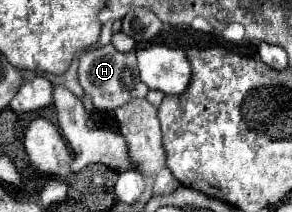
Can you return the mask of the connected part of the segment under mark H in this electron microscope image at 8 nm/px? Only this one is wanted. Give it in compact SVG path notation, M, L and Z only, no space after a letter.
M105 45L99 49L89 49L81 55L79 61L79 83L83 87L83 91L89 95L89 99L93 101L95 109L107 111L107 109L117 109L133 99L145 97L147 95L147 87L141 83L139 75L137 75L137 59L135 53L119 53L113 45Z

